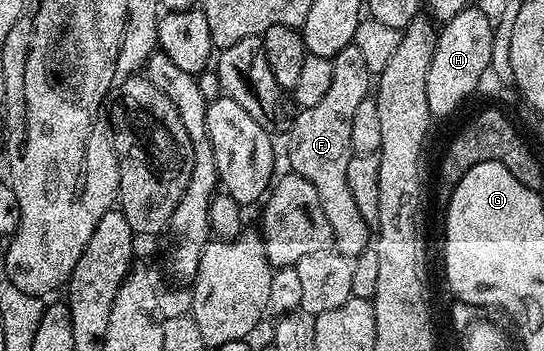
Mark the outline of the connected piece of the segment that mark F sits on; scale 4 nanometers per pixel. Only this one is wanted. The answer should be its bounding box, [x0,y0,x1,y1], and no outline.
[288,45,372,259]

